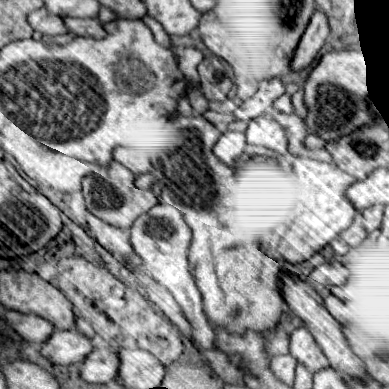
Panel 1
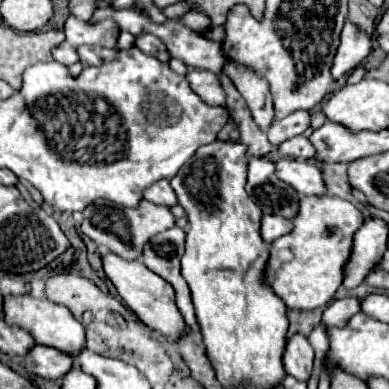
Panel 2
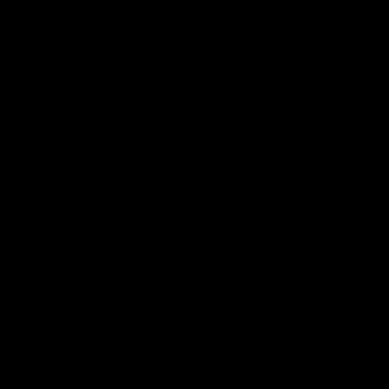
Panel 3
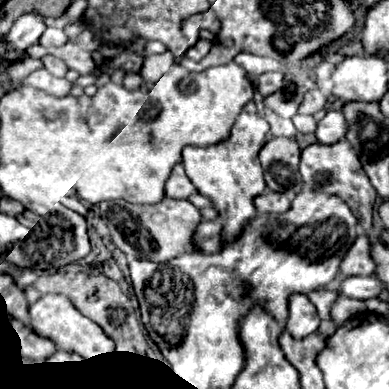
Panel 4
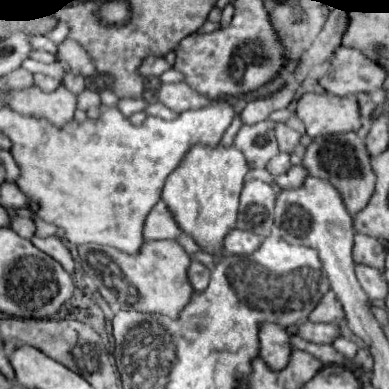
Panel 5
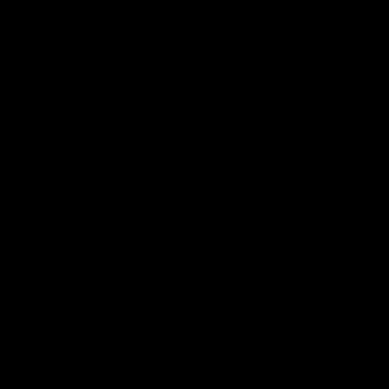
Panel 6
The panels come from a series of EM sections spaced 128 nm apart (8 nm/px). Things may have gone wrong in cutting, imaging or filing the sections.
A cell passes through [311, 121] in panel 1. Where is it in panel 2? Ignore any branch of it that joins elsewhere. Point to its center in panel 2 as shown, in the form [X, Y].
[371, 106]

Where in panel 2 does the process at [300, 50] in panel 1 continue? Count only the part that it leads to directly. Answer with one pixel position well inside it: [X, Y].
[355, 48]

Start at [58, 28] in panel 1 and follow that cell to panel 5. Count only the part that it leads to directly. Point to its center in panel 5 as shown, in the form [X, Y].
[59, 107]

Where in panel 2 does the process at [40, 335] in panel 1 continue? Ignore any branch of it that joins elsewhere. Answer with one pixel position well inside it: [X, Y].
[13, 341]

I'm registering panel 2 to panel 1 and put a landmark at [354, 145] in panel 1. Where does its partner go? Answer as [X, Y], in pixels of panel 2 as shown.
[377, 180]

